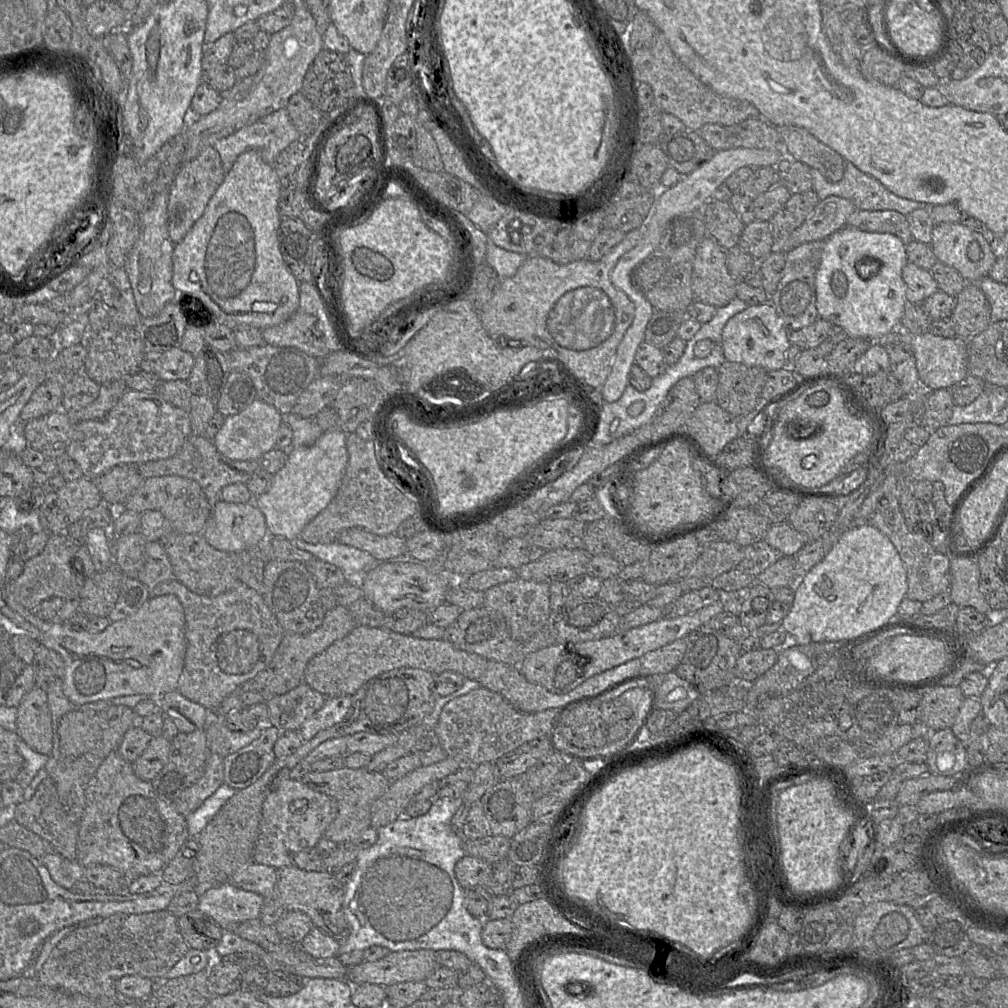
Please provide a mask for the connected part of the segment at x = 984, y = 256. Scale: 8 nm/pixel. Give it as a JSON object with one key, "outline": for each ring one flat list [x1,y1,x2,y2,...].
{"outline":[[960,222,935,224,930,246,938,261,955,269,968,283,978,283,987,277,996,260,990,242]]}

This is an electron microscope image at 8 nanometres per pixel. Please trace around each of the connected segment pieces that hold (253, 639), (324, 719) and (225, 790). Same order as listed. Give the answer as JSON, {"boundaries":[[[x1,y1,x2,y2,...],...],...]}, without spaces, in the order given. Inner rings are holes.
{"boundaries":[[[174,577,150,590,150,597,166,594,177,596,185,613,186,653,177,690,210,712,215,711,239,685,269,665,284,630,263,595,243,583,215,597,198,595]],[[351,696,327,698,321,709,312,714,300,727,303,741,311,740,317,733,343,720,351,706]],[[224,782,195,811,186,816,189,837,198,837,199,833,236,791]]]}

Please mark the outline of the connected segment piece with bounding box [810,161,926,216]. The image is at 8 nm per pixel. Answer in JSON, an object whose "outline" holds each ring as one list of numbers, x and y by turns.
{"outline":[[848,161,845,162,844,176,839,182,828,182,816,169,810,169,810,174,812,177,812,190,817,194,820,201,830,196,837,196,850,200,855,205,856,210,893,210,903,214,904,216,909,215,915,209,926,207,925,204,920,202,912,201,895,195,877,179,860,171,856,166]]}

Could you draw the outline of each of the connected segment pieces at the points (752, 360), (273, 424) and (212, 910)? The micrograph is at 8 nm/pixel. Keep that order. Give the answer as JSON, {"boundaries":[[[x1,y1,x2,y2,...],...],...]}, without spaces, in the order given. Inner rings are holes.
{"boundaries":[[[770,302,749,306,728,320,721,334,721,346,726,361,756,366,766,371,786,367,786,351,791,343,788,331]],[[256,398,240,413,225,417,213,443,222,455,232,460,257,460,275,447,282,422,283,415,275,407]],[[228,882,200,895,197,909,211,917,223,930,233,930,243,921,260,918,266,900,259,894]]]}

